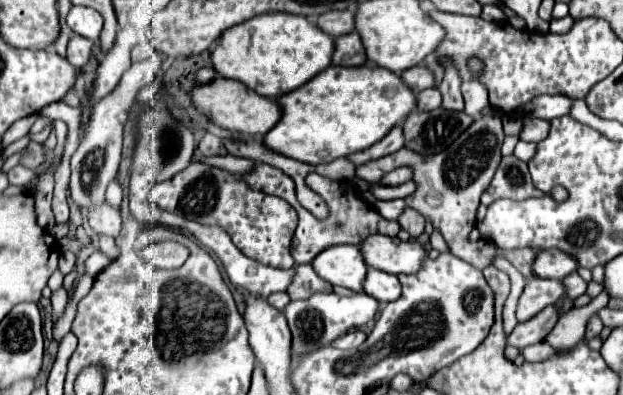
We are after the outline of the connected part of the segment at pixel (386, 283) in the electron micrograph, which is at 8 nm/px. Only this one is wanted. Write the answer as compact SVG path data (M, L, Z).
M369 269L365 283L363 283L363 291L371 297L375 297L381 303L389 303L395 301L401 295L401 283L395 275L385 273L385 271L377 271L377 269Z

